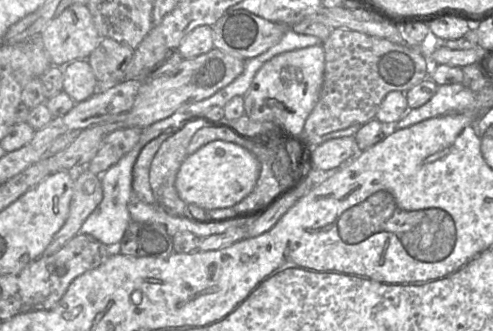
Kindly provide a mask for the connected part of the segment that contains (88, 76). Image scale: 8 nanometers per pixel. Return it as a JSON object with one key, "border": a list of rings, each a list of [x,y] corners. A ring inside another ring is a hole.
{"border":[[[87,59],[70,62],[63,68],[63,72],[63,91],[76,103],[92,97],[99,89],[99,82]]]}

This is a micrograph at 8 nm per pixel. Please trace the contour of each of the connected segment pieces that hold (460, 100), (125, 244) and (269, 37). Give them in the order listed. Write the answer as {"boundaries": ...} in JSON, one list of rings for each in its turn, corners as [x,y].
{"boundaries":[[[[462,83],[440,85],[432,98],[418,108],[409,109],[395,124],[402,129],[424,120],[449,113],[461,113],[475,100],[475,92]]],[[[131,222],[116,250],[126,256],[168,256],[174,252],[173,237],[162,224]]],[[[227,10],[212,26],[214,47],[248,60],[275,46],[286,26],[267,21],[246,10]]]]}

